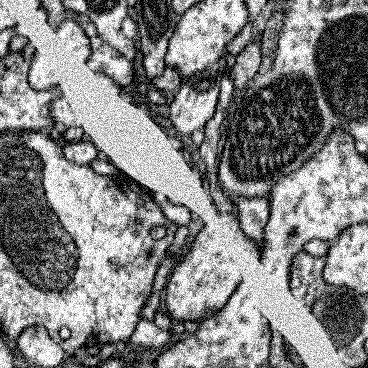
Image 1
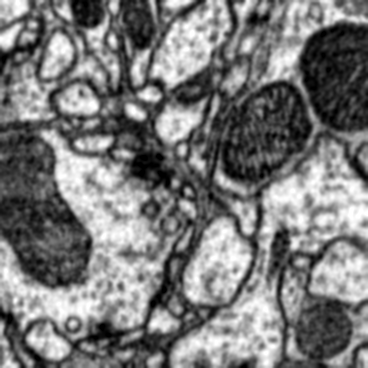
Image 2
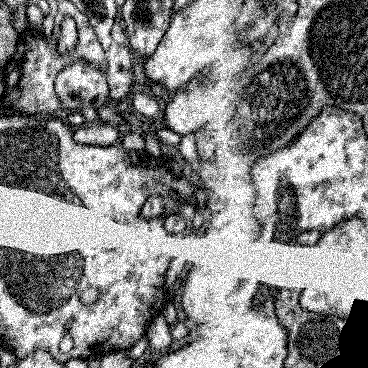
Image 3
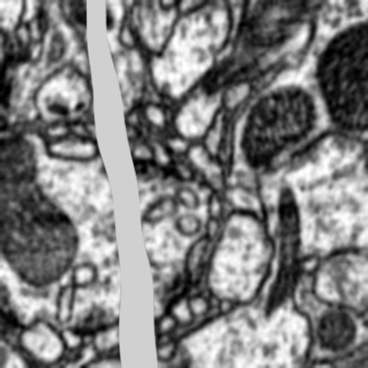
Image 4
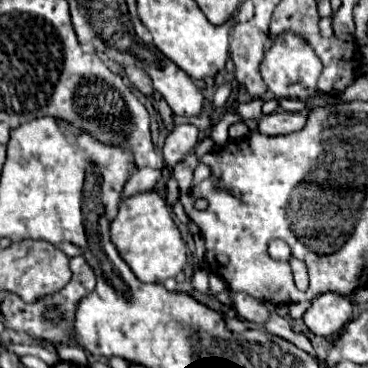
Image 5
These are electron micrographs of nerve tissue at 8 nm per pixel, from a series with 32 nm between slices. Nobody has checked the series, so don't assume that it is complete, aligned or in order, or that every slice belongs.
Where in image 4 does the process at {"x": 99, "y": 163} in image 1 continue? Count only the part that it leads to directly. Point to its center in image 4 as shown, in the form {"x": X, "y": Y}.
{"x": 142, "y": 154}

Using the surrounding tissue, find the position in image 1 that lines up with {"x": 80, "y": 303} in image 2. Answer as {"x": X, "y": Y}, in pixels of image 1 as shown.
{"x": 71, "y": 310}

